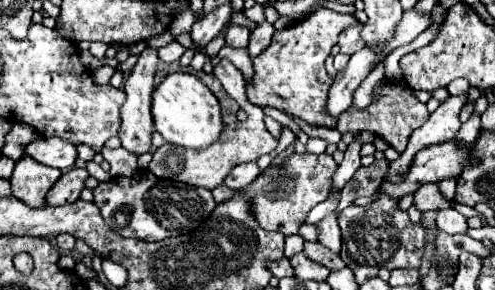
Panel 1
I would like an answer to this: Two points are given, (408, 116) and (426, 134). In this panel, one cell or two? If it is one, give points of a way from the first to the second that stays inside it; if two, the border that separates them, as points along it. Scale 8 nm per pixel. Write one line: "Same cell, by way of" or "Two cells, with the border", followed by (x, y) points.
Two cells, with the border (401, 154), (407, 148), (409, 139), (411, 138), (413, 131), (421, 127), (421, 125), (424, 125), (425, 121), (429, 119), (430, 114)

